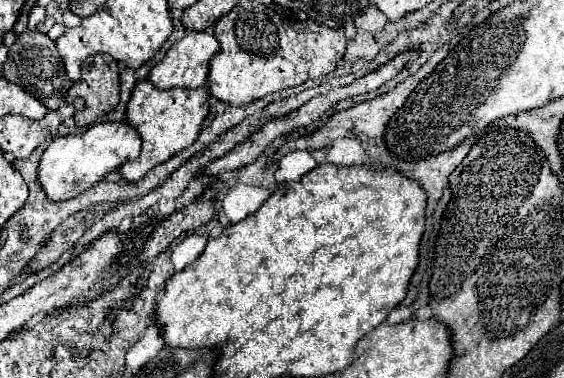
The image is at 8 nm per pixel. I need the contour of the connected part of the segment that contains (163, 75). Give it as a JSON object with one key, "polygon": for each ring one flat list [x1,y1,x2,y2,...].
{"polygon":[[188,32,184,38,180,38,168,52,166,56,150,70,148,80,160,88,160,90,170,90,170,88,200,88,206,84,206,74,208,74,208,62,210,58,220,50,218,40,212,34,206,32]]}

